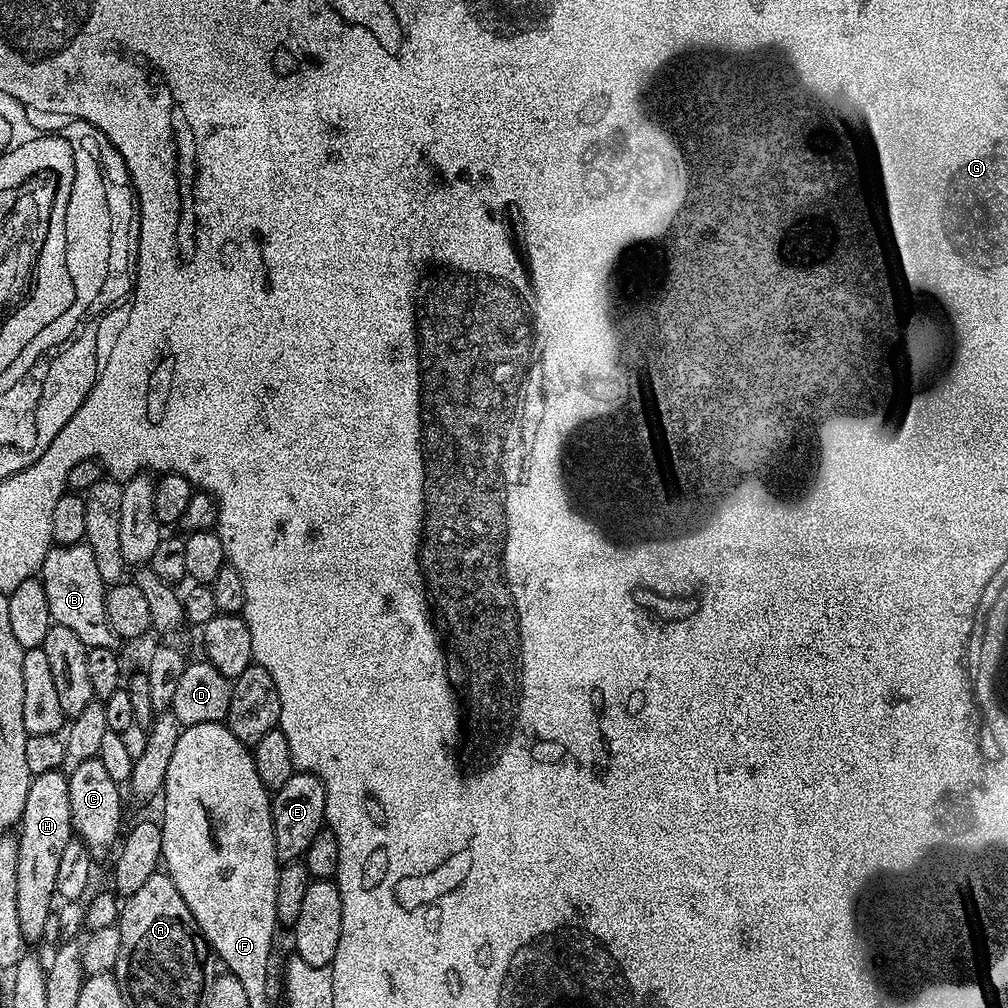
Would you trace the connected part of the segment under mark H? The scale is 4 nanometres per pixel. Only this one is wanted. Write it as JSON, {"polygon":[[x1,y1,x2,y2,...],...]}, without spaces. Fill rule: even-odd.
{"polygon":[[47,772,46,774,38,774,37,776,32,777,32,785,30,790,26,794,26,806,22,810,22,818,18,825,18,839,20,846,18,848,18,926,22,926,22,934,24,935,25,941,35,942,42,941,43,930,45,929,45,919,54,911,54,903,57,899,56,895,56,883,58,882,58,865,64,849,66,847,66,842,70,842,74,839,74,833,72,831,72,815,70,814,70,786,68,785,68,778,64,772]]}

